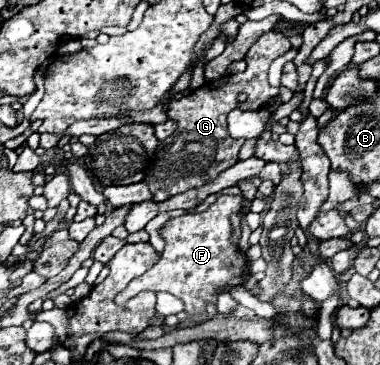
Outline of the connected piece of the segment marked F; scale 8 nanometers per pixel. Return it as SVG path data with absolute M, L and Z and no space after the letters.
M220 195L216 203L202 213L188 213L168 219L160 229L160 235L166 243L162 261L158 261L148 273L132 279L126 289L116 293L118 307L140 309L141 296L146 291L154 291L158 307L158 293L172 293L184 303L184 311L190 317L200 317L206 313L206 305L216 303L216 297L222 291L232 291L234 287L242 285L248 277L248 257L232 241L234 229L230 223L230 213L240 211L240 207L240 197Z

